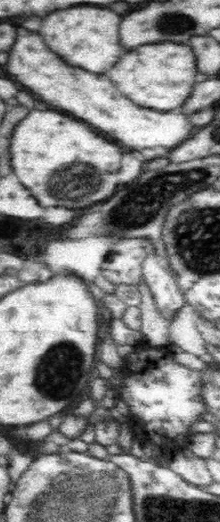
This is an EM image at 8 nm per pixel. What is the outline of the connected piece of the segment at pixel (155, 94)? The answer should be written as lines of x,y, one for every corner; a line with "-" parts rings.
164,42
146,48
134,48
126,56
122,56
122,60
106,71
105,75
128,100
132,100
139,107
170,112
180,109
184,100
190,96
196,82
184,80
196,76
196,60
190,46

